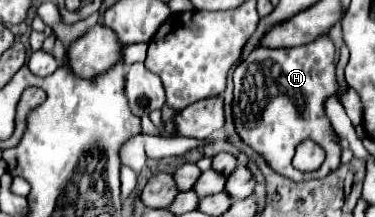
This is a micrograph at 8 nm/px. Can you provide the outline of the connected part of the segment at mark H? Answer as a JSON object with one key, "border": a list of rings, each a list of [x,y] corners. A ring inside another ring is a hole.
{"border":[[[320,35],[318,39],[290,49],[266,49],[256,47],[246,57],[248,73],[238,73],[234,69],[234,99],[232,99],[232,119],[238,137],[252,147],[260,157],[264,157],[266,165],[292,181],[308,181],[322,179],[340,165],[340,137],[330,125],[326,117],[324,103],[328,97],[338,93],[336,81],[336,47],[328,35]],[[262,51],[262,53],[260,53]],[[258,61],[266,61],[266,69],[254,67]],[[312,139],[322,145],[326,151],[326,161],[320,169],[312,173],[300,173],[292,167],[294,149],[300,141]]]}

